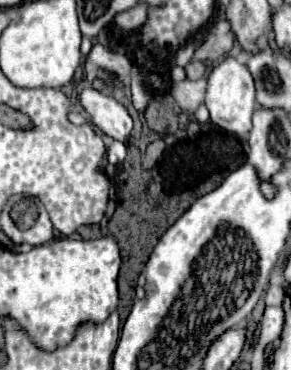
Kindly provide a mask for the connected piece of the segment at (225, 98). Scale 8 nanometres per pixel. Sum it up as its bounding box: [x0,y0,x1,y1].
[204,57,256,135]

